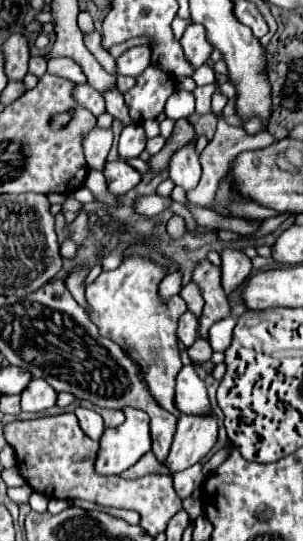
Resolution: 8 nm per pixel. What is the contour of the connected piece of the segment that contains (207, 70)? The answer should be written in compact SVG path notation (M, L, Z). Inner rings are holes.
M207 63L197 68L192 75L192 78L197 86L205 86L206 84L211 84L216 81L215 72Z

